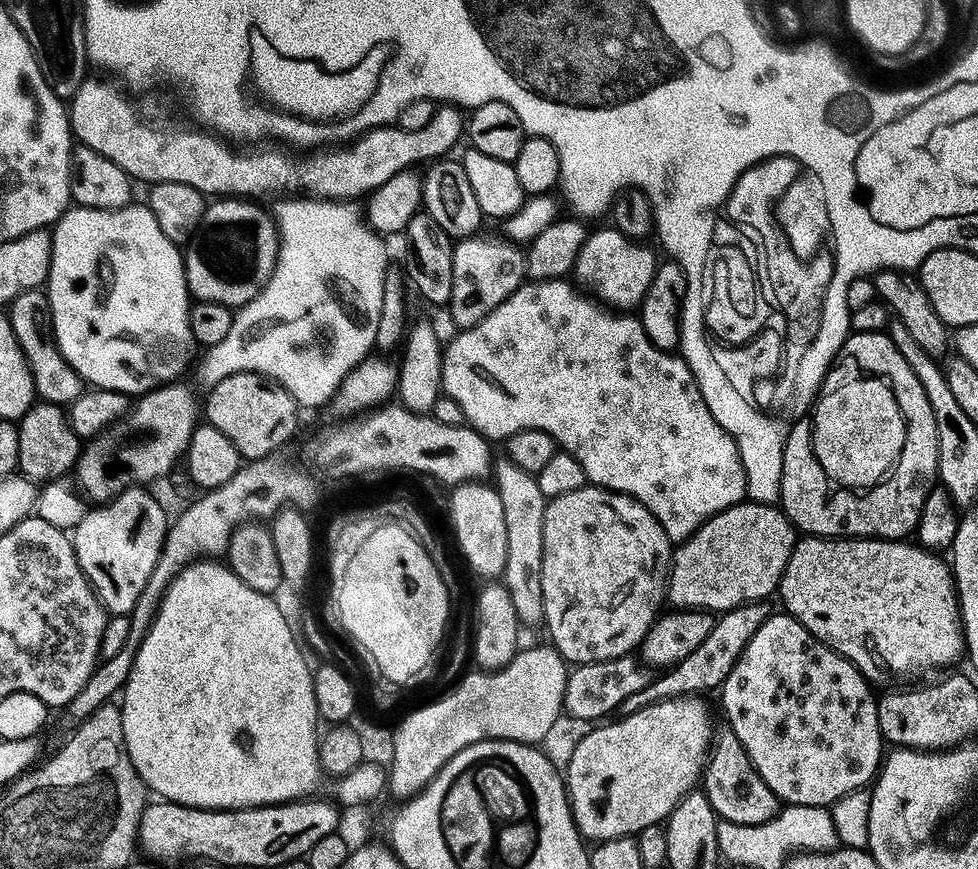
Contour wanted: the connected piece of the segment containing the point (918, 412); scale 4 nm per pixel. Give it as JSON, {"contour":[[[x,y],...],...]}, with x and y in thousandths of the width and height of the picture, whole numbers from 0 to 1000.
{"contour":[[[903,381],[874,382],[863,392],[862,404],[871,409],[875,419],[880,419],[884,429],[901,434],[911,442],[918,458],[918,467],[926,486],[926,509],[922,513],[922,522],[916,528],[916,535],[907,549],[895,557],[893,562],[875,565],[870,562],[853,559],[847,547],[840,541],[836,527],[830,517],[830,489],[825,482],[818,483],[807,491],[802,507],[802,526],[800,527],[800,564],[796,577],[803,594],[819,613],[839,619],[924,619],[936,609],[941,598],[941,589],[945,586],[945,575],[955,559],[959,548],[961,519],[959,518],[959,499],[955,476],[951,472],[951,463],[947,458],[947,449],[943,449],[943,440],[930,426],[926,412],[914,398],[914,394]]]}

